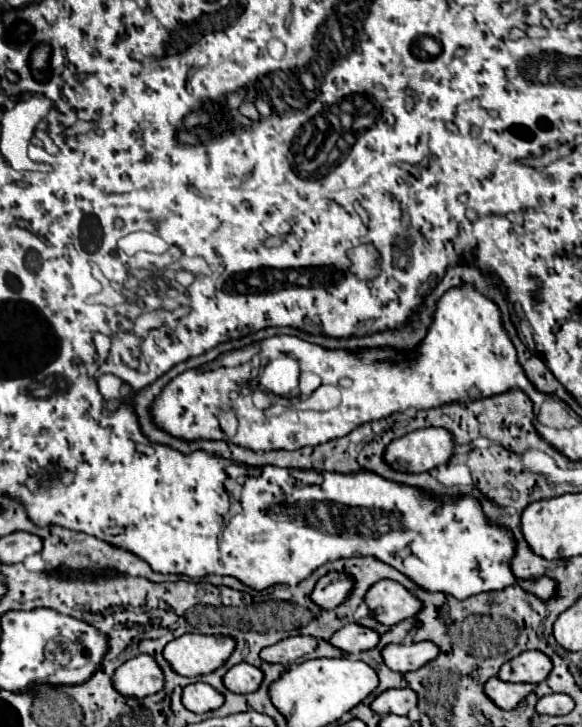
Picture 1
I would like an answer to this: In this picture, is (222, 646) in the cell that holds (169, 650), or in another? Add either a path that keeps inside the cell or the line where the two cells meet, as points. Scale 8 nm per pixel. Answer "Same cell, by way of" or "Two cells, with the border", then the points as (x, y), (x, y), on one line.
Same cell, by way of (195, 648)

